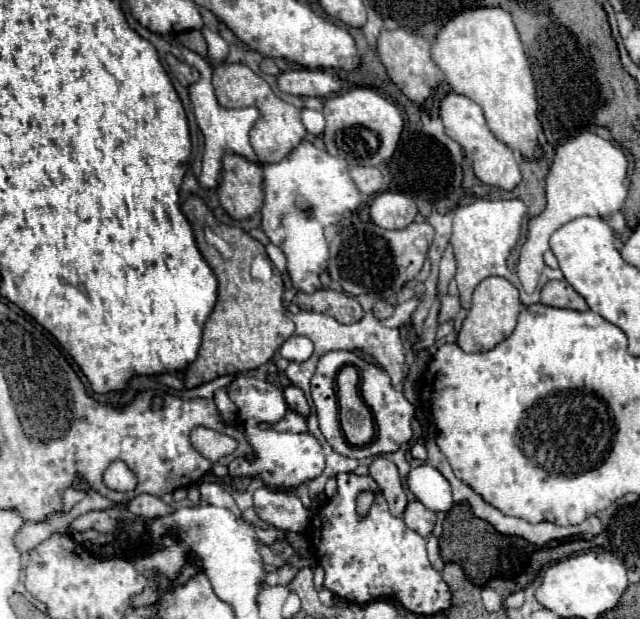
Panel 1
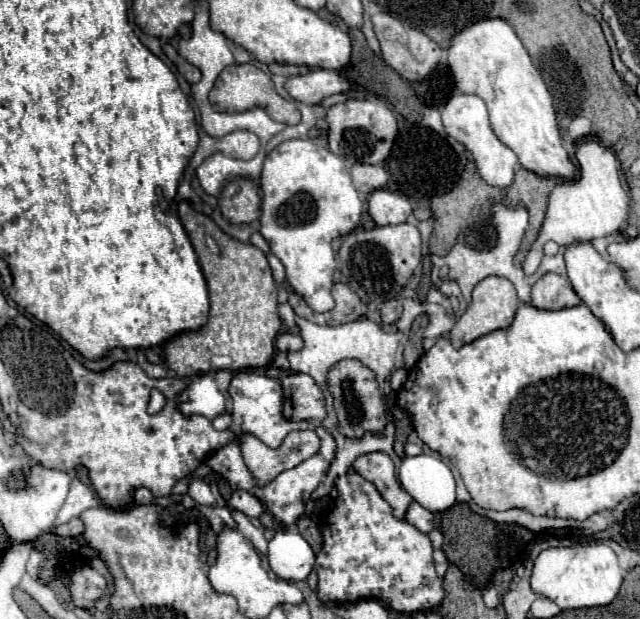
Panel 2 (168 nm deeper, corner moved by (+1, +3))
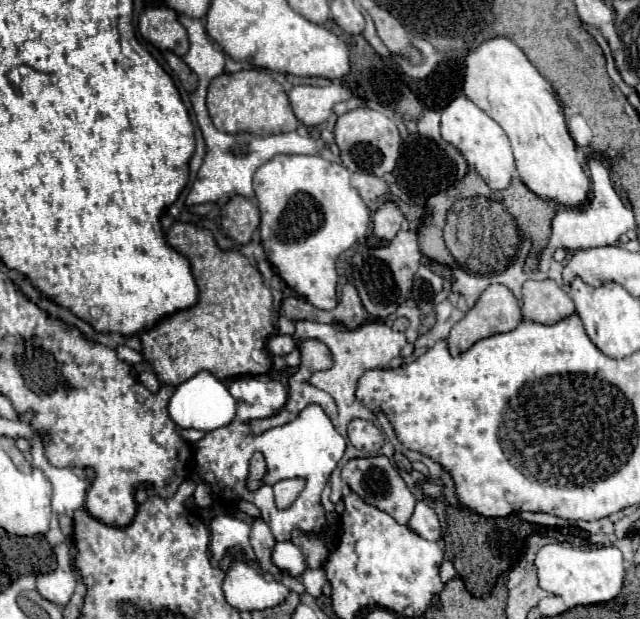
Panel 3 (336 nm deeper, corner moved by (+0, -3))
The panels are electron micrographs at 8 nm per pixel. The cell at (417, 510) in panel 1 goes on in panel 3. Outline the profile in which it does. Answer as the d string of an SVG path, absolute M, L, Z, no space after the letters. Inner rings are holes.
M426 501L416 503L416 509L412 513L408 527L428 541L436 541L440 537L440 521L438 521L434 509Z

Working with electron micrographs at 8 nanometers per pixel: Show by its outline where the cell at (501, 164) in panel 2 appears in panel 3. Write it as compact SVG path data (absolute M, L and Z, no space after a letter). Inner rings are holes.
M464 95L456 97L444 111L442 111L442 123L440 123L442 137L452 143L468 161L470 167L474 167L480 177L486 181L486 185L494 191L506 189L512 179L514 171L514 157L508 143L506 133L502 127L488 117L480 107L476 107L472 101L468 101Z

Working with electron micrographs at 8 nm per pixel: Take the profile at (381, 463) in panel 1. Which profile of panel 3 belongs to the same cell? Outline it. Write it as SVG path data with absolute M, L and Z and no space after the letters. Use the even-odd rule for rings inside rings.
M378 455L378 457L364 457L364 459L352 459L344 465L342 469L342 479L348 483L348 487L358 493L366 503L386 511L388 515L392 515L398 523L406 525L414 505L416 505L416 497L410 493L410 489L406 487L406 483L402 481L402 477L398 475L398 471L394 469L394 465L388 461L388 457Z

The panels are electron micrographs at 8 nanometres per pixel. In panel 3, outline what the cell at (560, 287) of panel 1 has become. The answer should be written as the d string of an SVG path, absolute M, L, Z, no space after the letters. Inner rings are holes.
M552 279L526 281L522 289L522 315L536 323L558 323L576 311L568 293Z

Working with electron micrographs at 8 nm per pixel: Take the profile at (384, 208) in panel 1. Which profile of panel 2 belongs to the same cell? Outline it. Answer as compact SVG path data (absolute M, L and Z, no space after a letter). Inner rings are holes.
M387 189L373 191L369 195L369 207L367 209L379 227L405 223L413 211L405 197L393 193L393 191L387 191Z

